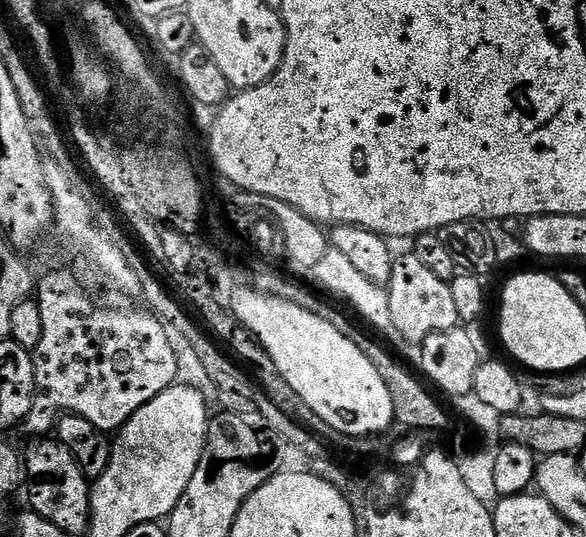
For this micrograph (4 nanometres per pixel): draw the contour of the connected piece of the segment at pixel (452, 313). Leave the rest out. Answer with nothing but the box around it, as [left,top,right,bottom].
[386,254,461,346]

